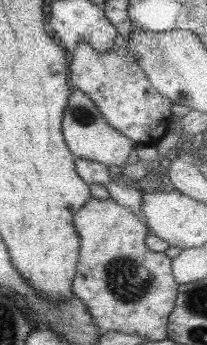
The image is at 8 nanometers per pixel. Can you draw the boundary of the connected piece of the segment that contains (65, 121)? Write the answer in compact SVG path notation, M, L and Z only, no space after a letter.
M75 87L68 96L68 103L66 103L66 109L62 115L61 131L67 149L73 157L93 160L106 167L120 166L123 168L128 164L126 160L128 154L132 152L132 148L137 146L129 138L122 136L117 130L108 126L92 101Z

